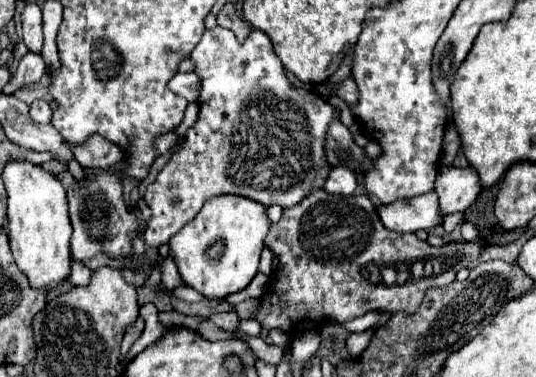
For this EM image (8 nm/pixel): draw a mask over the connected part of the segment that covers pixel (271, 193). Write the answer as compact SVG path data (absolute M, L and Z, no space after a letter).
M215 25L203 33L201 41L191 53L191 59L195 61L195 73L201 77L203 85L199 95L199 119L185 133L181 151L177 151L159 171L155 181L147 185L145 203L153 215L147 221L143 239L151 247L165 245L201 211L209 197L241 195L265 207L293 207L299 203L299 199L303 199L303 195L321 189L323 179L327 179L327 171L331 169L323 155L323 135L335 117L335 109L325 99L315 97L311 91L297 89L289 83L283 65L273 53L271 41L265 33L255 29L243 43L239 43L229 29Z

